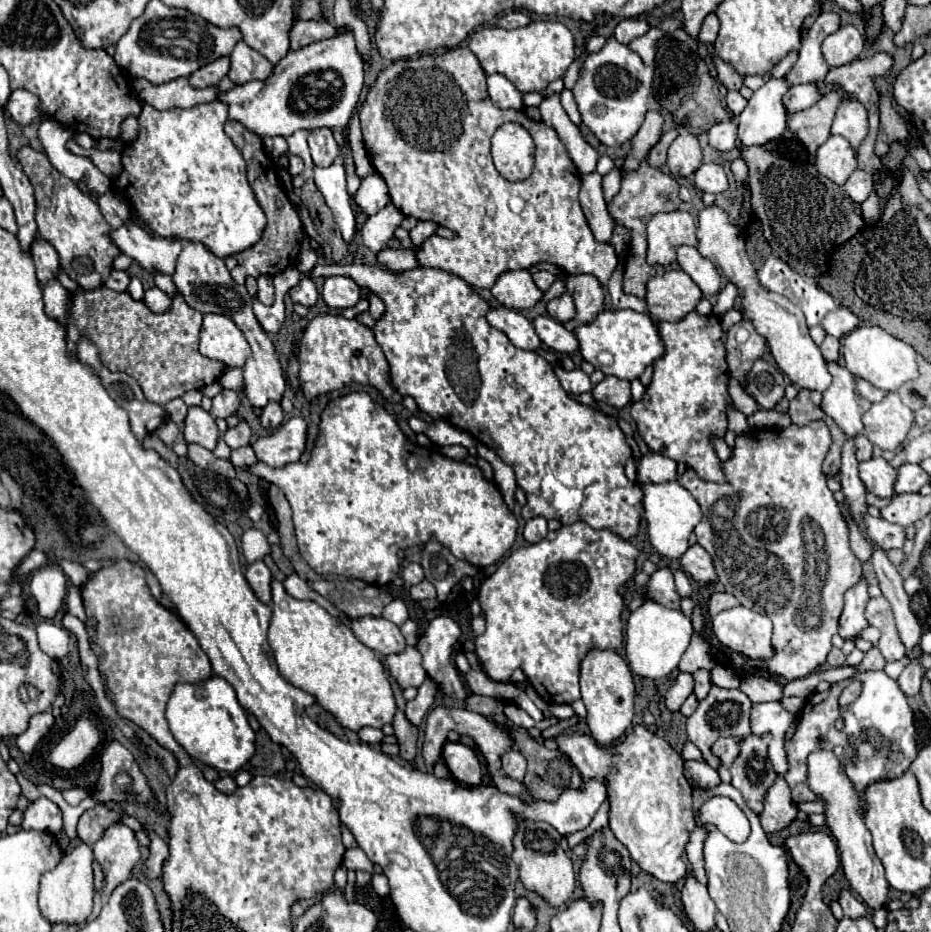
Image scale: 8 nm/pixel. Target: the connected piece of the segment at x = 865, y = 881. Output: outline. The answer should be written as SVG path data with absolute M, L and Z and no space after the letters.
M821 750L821 752L809 754L807 784L817 794L817 798L825 804L827 828L831 830L831 834L837 842L841 866L843 866L845 878L849 880L851 890L855 894L859 894L869 908L883 908L887 902L889 884L885 880L883 866L871 846L871 834L865 826L865 818L863 818L861 806L859 806L861 794L857 792L857 788L853 788L853 782L849 780L849 776L845 776L845 770L841 768L841 762L837 760L837 756L833 756L833 752Z

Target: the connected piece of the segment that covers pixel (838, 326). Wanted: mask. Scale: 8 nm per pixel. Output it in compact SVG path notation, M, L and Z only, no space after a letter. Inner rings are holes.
M837 308L835 312L825 316L821 326L825 328L827 334L835 338L845 338L853 328L859 326L859 318L849 308Z

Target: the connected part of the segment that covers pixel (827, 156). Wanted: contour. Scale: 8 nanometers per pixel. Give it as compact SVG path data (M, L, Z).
M829 136L827 142L817 150L815 166L825 178L843 186L857 170L855 150L843 136Z

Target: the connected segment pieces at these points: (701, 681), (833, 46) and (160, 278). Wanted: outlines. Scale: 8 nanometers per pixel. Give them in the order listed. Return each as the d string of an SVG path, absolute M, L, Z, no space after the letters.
M697 670L693 672L693 678L695 678L695 696L697 700L701 702L707 694L709 694L709 688L711 688L711 678L709 678L709 672L707 670Z
M841 26L837 32L833 32L833 36L827 36L823 40L821 50L823 50L825 62L831 68L843 66L857 60L857 56L861 54L863 36L857 32L855 26Z
M153 272L153 280L155 280L155 286L161 288L163 292L169 292L169 294L175 294L175 286L173 286L173 280L171 276L165 276L165 272Z

